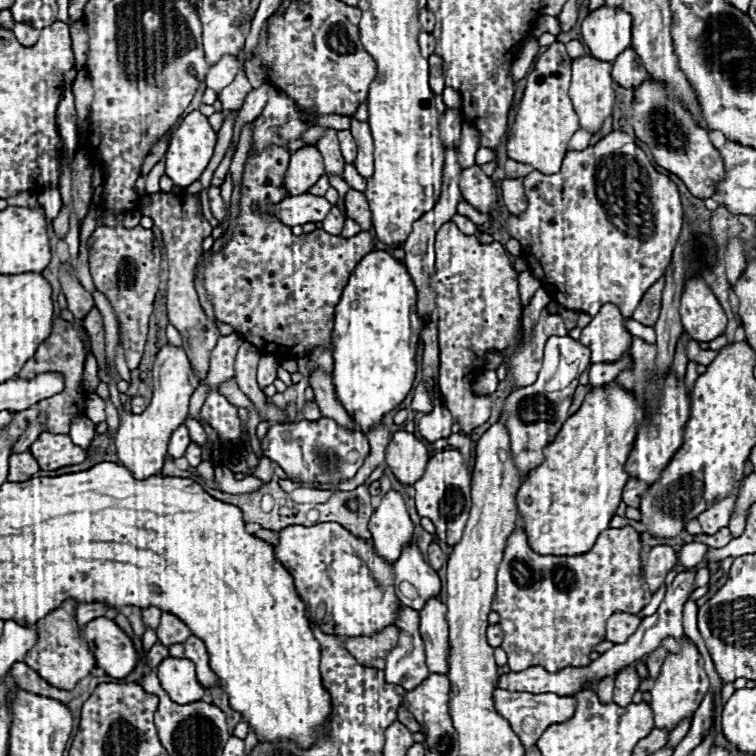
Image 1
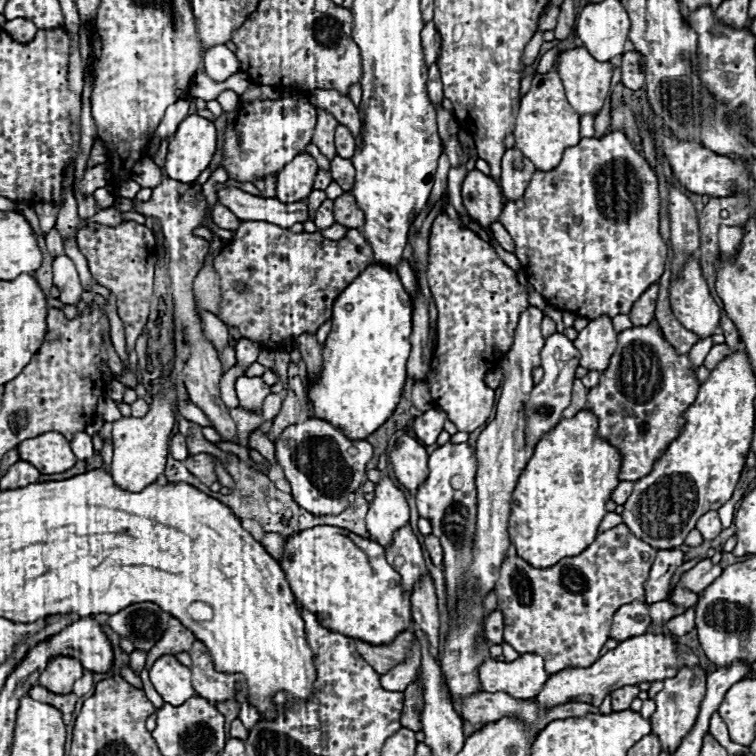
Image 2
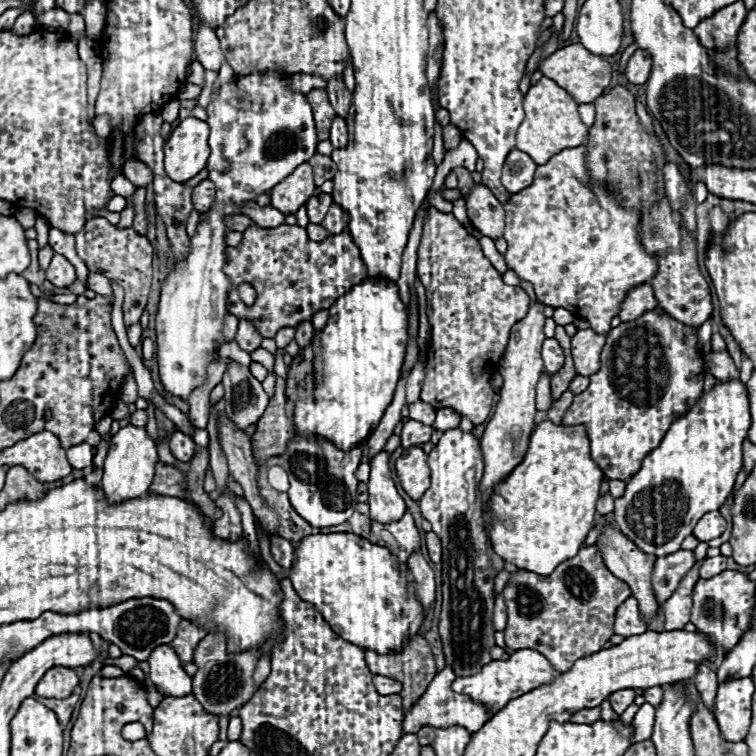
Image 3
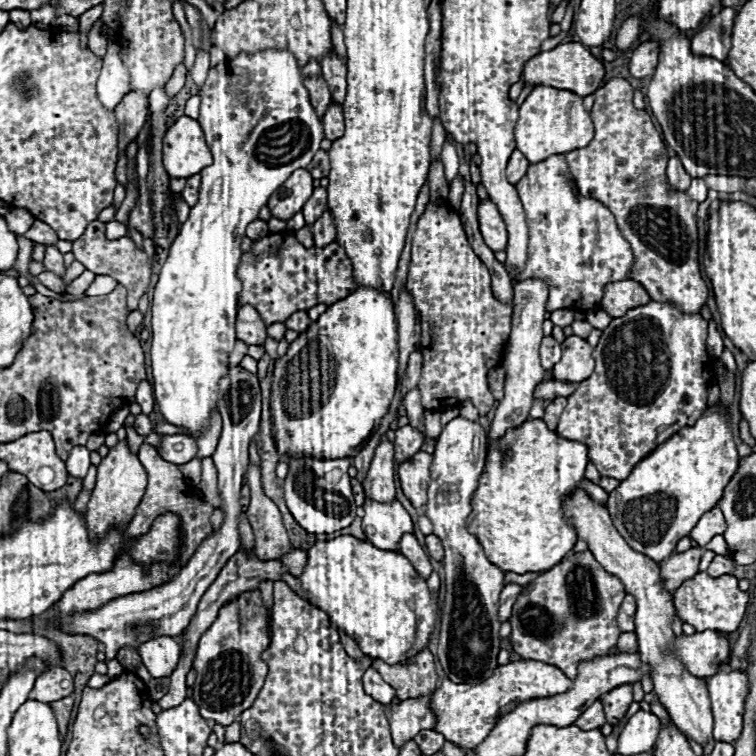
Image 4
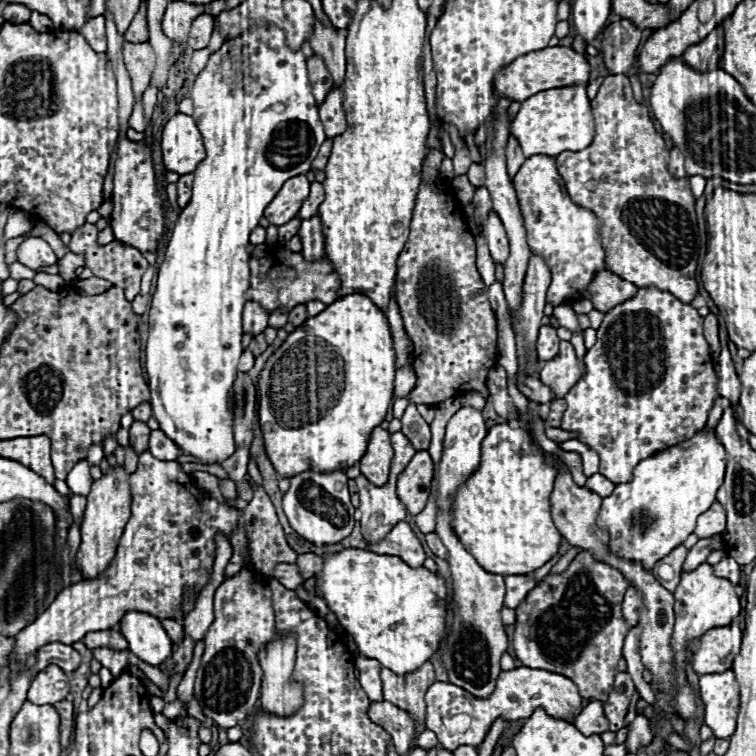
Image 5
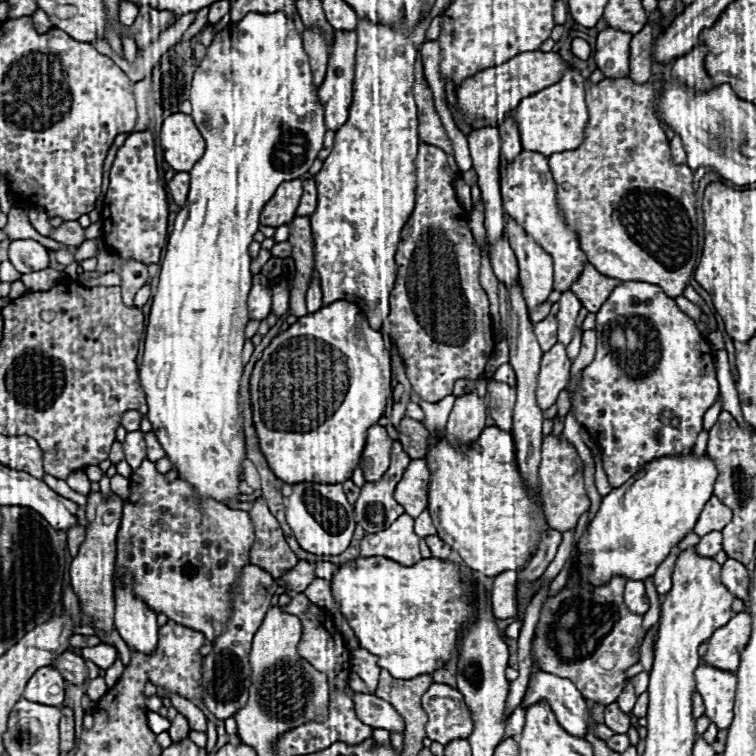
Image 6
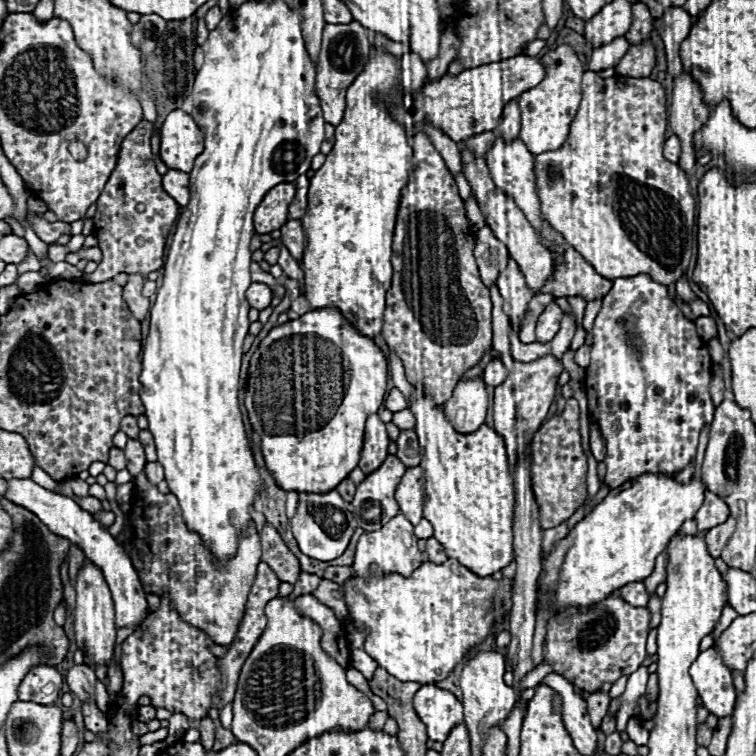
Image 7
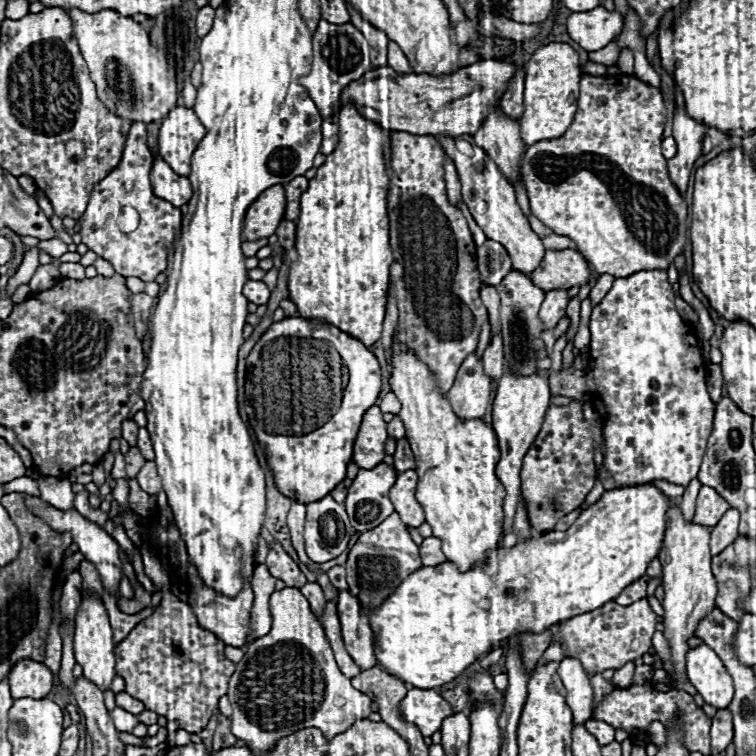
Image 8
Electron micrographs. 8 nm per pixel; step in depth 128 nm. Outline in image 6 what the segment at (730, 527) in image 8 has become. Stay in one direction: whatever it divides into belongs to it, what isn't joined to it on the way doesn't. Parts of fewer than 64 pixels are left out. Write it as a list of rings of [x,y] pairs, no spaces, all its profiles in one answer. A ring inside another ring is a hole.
[[[710,532],[702,536],[702,540],[696,544],[696,552],[706,558],[716,556],[720,550],[722,550],[722,532]]]

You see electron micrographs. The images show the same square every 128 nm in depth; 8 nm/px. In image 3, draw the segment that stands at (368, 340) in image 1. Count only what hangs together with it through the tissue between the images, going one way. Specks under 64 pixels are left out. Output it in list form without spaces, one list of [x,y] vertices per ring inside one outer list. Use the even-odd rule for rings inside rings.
[[[364,280],[362,284],[354,286],[348,294],[344,294],[342,298],[338,298],[332,306],[330,306],[330,316],[326,326],[314,334],[312,344],[308,348],[302,348],[300,354],[292,360],[290,368],[288,368],[288,378],[286,378],[286,398],[290,402],[290,406],[294,406],[294,428],[296,434],[300,436],[322,436],[326,440],[330,440],[332,444],[336,444],[338,448],[342,448],[344,452],[348,452],[350,448],[362,444],[368,434],[380,424],[384,410],[390,406],[392,396],[394,396],[394,388],[396,382],[400,378],[400,368],[402,368],[402,360],[404,360],[404,352],[406,352],[406,342],[408,342],[408,312],[398,296],[398,286],[396,284],[386,284],[386,280]]]

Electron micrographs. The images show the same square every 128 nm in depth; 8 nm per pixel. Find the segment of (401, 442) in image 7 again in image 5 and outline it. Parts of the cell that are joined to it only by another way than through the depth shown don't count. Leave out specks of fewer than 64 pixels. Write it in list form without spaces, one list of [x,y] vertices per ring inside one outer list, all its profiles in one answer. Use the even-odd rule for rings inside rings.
[[[410,402],[410,406],[406,408],[404,416],[400,418],[402,422],[402,434],[408,438],[408,442],[414,446],[416,452],[420,450],[428,450],[430,446],[430,426],[428,422],[418,414],[416,406]]]

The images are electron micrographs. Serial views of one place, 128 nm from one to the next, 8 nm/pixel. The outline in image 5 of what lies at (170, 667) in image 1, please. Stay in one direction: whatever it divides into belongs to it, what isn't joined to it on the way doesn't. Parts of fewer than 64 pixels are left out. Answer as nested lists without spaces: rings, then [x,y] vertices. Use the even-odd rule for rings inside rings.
[[[130,610],[122,616],[120,620],[120,632],[122,636],[128,640],[128,646],[130,650],[144,662],[148,662],[150,666],[158,666],[162,664],[166,658],[172,656],[172,640],[168,638],[168,634],[164,632],[160,620],[156,616],[150,616],[146,612],[136,612],[136,610]]]

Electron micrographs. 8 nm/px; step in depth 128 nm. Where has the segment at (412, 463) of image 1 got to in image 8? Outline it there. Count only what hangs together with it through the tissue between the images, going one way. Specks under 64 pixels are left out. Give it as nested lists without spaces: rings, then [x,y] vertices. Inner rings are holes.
[[[406,470],[406,472],[398,474],[396,484],[390,490],[390,500],[396,508],[396,512],[400,514],[402,522],[408,524],[410,528],[418,528],[420,524],[424,524],[424,512],[422,512],[420,504],[414,498],[416,482],[418,482],[416,472]]]

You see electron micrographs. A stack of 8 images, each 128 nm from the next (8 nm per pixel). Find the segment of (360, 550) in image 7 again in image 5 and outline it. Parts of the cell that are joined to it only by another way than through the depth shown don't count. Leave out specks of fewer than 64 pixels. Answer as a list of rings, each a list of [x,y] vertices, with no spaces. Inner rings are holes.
[[[406,520],[398,522],[388,534],[384,540],[376,542],[376,544],[368,544],[368,550],[370,552],[376,552],[376,554],[390,554],[390,556],[398,556],[402,558],[408,566],[422,566],[424,564],[424,548],[420,544],[420,540],[416,538],[416,534],[412,532],[410,524]]]

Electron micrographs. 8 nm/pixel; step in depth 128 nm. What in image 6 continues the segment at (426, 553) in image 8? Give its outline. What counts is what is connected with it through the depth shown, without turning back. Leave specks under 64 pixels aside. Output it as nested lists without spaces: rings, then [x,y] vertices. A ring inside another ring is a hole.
[[[426,536],[426,544],[430,546],[434,558],[446,560],[450,556],[450,546],[446,542],[442,542],[438,536]]]

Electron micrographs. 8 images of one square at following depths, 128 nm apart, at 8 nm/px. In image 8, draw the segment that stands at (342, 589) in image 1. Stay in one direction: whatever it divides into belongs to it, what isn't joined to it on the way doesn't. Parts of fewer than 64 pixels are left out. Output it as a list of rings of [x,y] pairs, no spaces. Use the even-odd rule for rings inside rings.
[[[652,484],[614,488],[606,490],[588,510],[582,510],[578,520],[566,532],[552,530],[538,538],[518,542],[514,548],[500,546],[490,552],[486,562],[472,566],[468,572],[460,572],[454,562],[418,568],[390,598],[386,598],[386,604],[382,604],[378,612],[368,614],[364,610],[374,632],[378,662],[390,674],[396,674],[414,688],[430,690],[452,682],[472,662],[496,650],[500,642],[516,634],[540,634],[572,616],[602,608],[606,602],[612,602],[622,588],[644,576],[648,562],[658,556],[666,530],[668,506],[670,498]],[[482,598],[490,600],[490,610],[480,608]]]

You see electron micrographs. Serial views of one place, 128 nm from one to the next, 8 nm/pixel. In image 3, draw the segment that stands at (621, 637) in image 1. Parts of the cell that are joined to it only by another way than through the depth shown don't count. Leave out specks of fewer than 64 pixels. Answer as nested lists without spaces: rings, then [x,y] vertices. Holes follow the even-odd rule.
[[[628,598],[628,600],[618,608],[614,632],[620,634],[620,636],[624,636],[624,638],[630,638],[630,636],[636,636],[636,634],[646,632],[646,626],[642,624],[642,618],[640,618],[638,602],[636,602],[634,598]]]

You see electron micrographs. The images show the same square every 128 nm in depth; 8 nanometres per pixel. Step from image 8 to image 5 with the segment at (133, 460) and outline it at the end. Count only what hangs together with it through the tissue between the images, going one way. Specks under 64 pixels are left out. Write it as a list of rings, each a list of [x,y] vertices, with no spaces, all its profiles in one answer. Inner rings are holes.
[[[134,422],[134,424],[130,426],[130,446],[134,448],[134,452],[136,452],[138,456],[148,450],[148,436],[150,436],[150,428],[148,428],[146,424]]]

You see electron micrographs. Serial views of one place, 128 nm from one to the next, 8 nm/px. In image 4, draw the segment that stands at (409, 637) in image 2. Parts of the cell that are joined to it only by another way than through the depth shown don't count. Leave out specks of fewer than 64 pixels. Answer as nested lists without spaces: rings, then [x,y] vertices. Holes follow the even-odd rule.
[[[428,648],[422,650],[418,656],[406,660],[406,664],[390,666],[382,660],[374,660],[374,668],[396,690],[398,700],[420,698],[436,688],[438,678],[434,672],[434,656]]]

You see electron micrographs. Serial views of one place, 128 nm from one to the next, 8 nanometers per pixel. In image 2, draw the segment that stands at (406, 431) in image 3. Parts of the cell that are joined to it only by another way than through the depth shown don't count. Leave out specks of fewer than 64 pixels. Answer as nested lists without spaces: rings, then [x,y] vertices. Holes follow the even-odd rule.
[[[428,410],[426,414],[418,416],[412,424],[412,432],[416,434],[418,440],[422,440],[424,444],[434,444],[438,434],[444,428],[444,420],[446,420],[446,412],[442,410]]]

